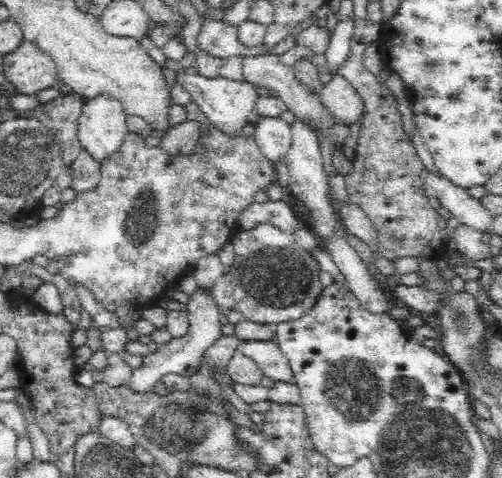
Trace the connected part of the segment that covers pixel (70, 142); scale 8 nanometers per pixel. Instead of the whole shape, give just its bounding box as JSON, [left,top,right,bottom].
[34,92,84,166]

